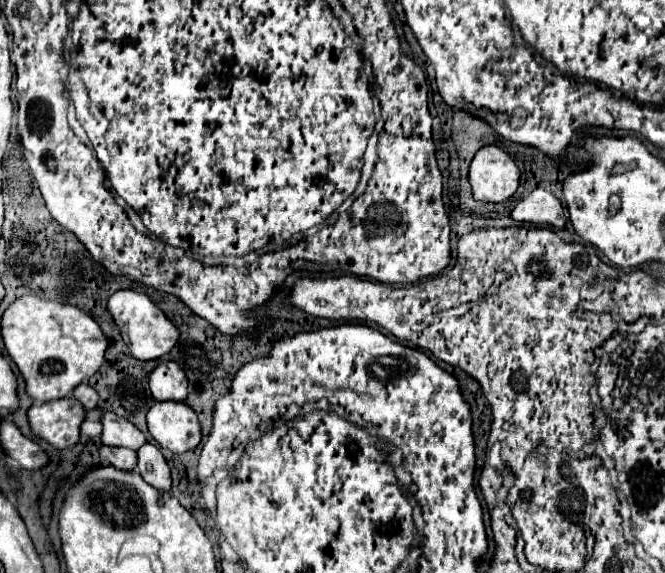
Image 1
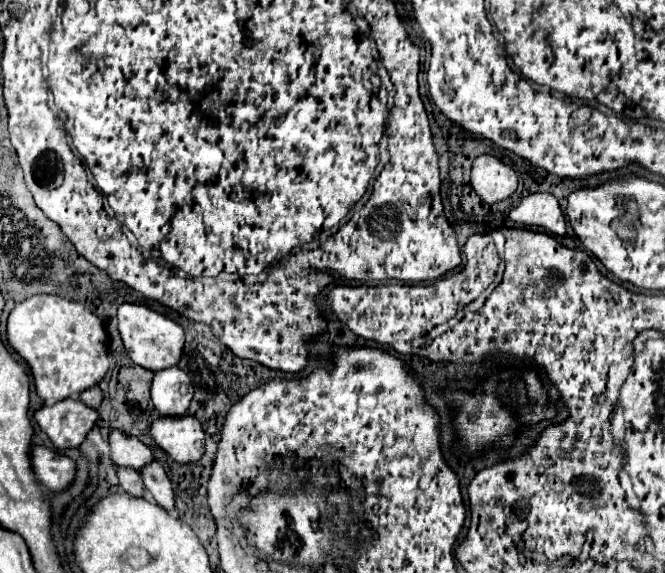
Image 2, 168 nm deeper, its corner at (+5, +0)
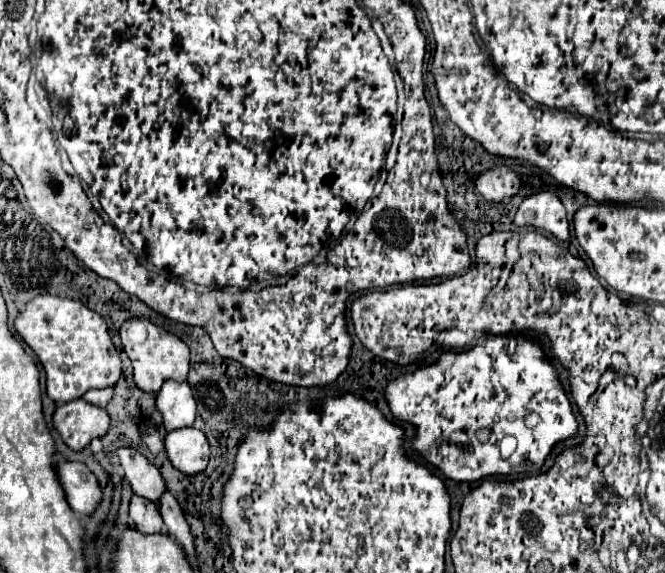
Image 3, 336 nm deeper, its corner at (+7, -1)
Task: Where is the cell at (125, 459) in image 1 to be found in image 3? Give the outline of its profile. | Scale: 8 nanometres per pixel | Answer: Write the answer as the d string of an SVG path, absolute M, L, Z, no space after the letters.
M132 497L132 501L130 501L130 519L132 519L134 529L138 529L144 535L166 533L158 507L150 501L142 501L140 497Z

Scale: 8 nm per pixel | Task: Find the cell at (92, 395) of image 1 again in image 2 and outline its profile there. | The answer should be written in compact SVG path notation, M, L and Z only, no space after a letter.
M92 386L92 388L84 390L84 392L80 394L80 402L84 402L84 404L90 406L90 408L98 408L100 402L102 402L102 392L100 392L100 388L98 388L98 386Z

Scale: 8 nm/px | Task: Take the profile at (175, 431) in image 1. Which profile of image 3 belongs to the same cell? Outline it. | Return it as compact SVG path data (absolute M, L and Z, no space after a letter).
M194 427L170 431L166 435L166 451L172 465L184 475L202 473L210 459L208 439Z

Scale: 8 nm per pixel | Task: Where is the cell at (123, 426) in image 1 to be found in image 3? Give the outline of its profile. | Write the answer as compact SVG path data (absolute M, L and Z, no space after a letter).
M118 449L118 457L124 469L124 477L130 481L134 495L158 505L160 497L166 493L166 485L160 471L150 465L150 461L142 457L136 449Z

